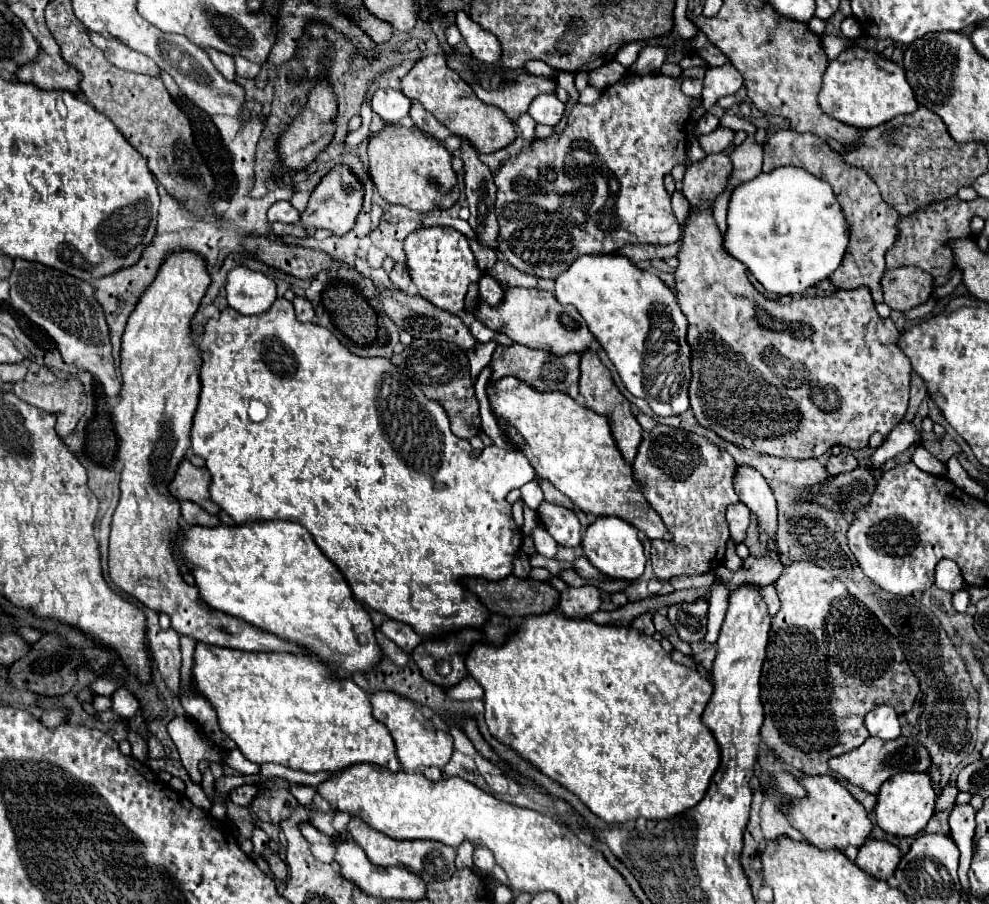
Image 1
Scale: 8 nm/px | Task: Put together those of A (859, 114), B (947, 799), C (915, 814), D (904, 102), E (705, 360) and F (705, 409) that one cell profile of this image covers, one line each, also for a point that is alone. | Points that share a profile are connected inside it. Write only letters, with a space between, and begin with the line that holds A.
A D
B
C
E F

